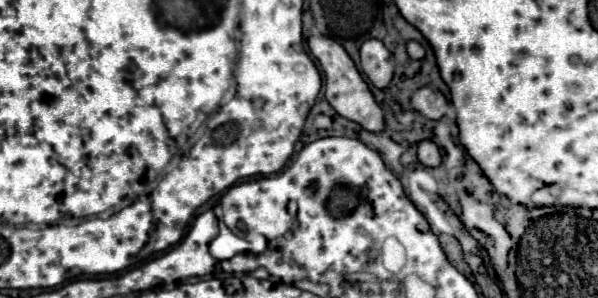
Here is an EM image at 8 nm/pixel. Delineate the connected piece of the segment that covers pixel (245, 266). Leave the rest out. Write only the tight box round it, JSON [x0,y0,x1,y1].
[220,255,259,274]

